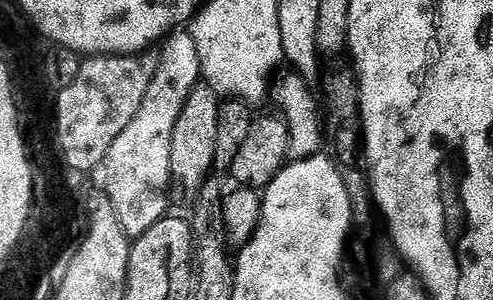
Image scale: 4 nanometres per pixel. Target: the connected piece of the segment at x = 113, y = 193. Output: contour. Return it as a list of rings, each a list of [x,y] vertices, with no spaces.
[[[189,31],[174,32],[160,46],[159,52],[161,61],[157,65],[155,79],[151,79],[151,87],[147,87],[143,107],[139,107],[135,119],[127,123],[127,131],[111,143],[107,155],[95,170],[97,185],[101,188],[98,190],[111,199],[126,231],[144,231],[166,216],[171,135],[175,131],[175,123],[179,123],[183,103],[187,103],[191,91],[202,80],[199,54]]]

